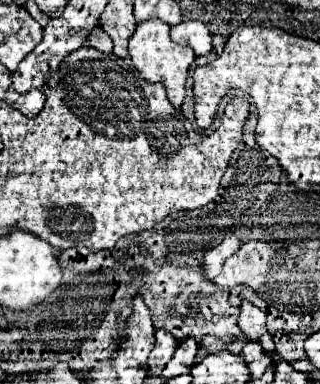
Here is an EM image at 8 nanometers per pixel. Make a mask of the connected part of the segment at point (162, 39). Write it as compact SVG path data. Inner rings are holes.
M154 18L138 24L134 36L130 38L128 50L130 50L130 58L132 58L134 68L142 74L142 78L146 82L164 84L164 88L168 92L168 100L172 102L174 108L180 108L184 102L184 84L188 78L188 70L194 64L196 54L188 46L180 46L180 44L172 42L170 40L170 26L166 26L160 20L154 20Z

